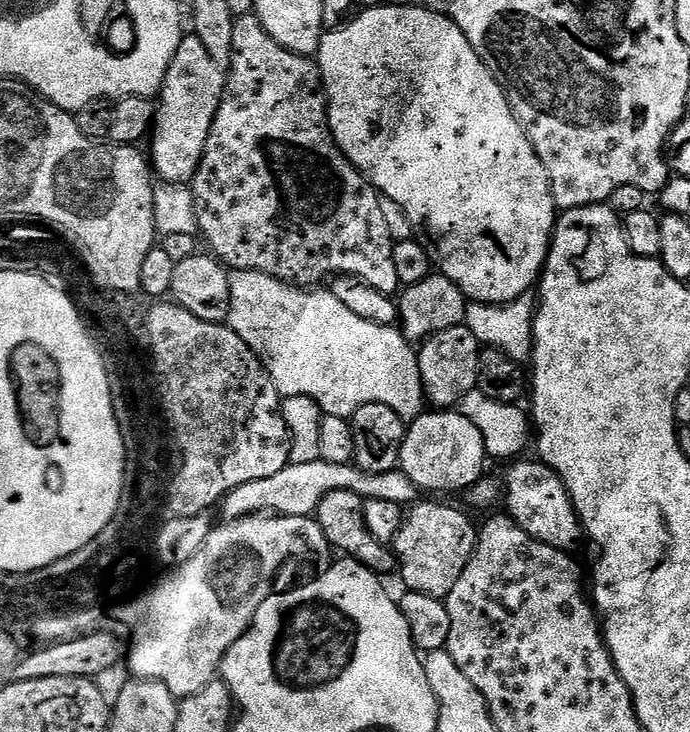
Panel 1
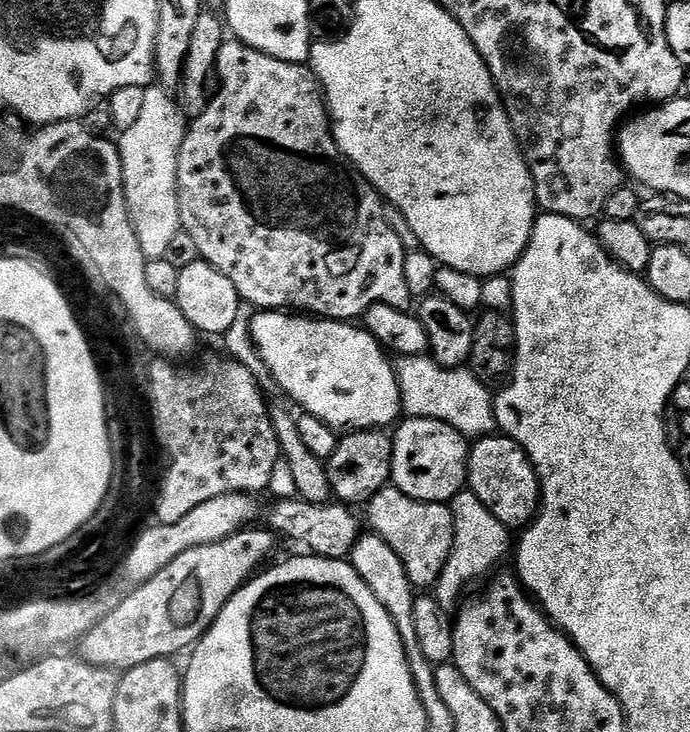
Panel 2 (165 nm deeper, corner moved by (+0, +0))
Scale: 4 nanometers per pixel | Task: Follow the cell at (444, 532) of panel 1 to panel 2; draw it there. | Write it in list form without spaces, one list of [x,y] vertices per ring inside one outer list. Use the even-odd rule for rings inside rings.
[[[386,487],[378,490],[374,498],[366,505],[368,524],[375,535],[381,536],[398,554],[398,562],[406,566],[406,574],[410,578],[413,589],[435,589],[438,578],[446,566],[446,558],[450,558],[450,550],[454,546],[454,524],[452,510],[448,504],[434,502],[418,502],[402,490]]]

